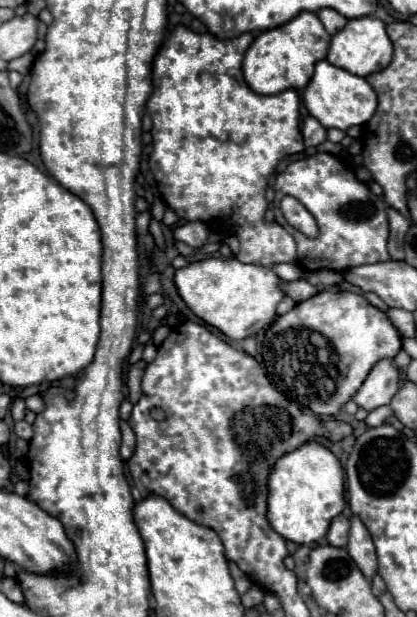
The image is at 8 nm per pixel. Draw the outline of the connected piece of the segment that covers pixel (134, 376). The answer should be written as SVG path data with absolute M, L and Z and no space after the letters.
M141 359L127 373L127 387L129 387L131 403L137 403L139 397L141 397L141 377L143 377L143 371L145 371L145 361Z

